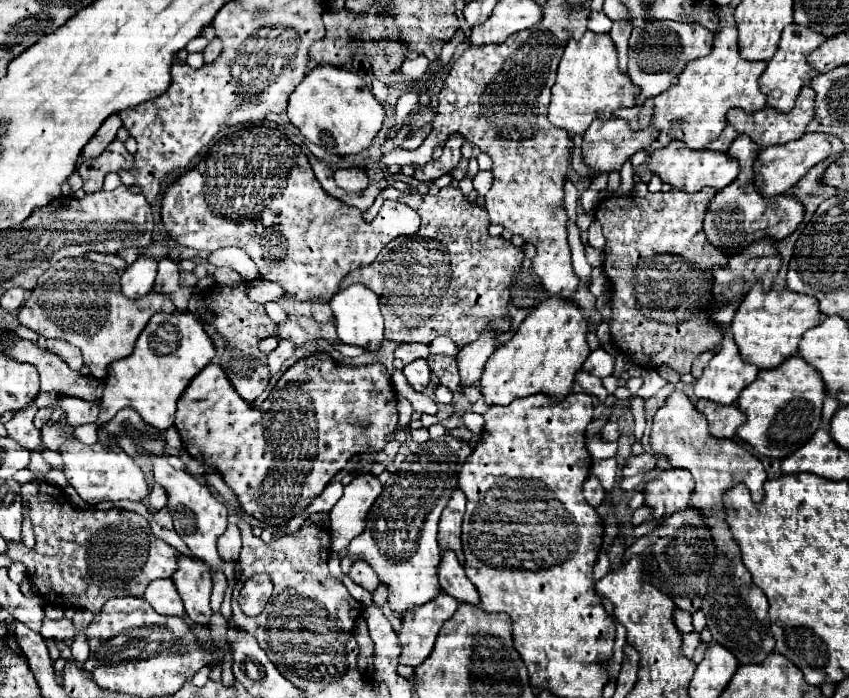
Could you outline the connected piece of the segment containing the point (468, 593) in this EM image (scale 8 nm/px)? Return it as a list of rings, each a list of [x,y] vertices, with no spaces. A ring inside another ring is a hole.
[[[452,549],[442,551],[442,559],[438,565],[438,581],[440,581],[440,587],[454,599],[478,605],[478,601],[480,601],[478,591],[466,577],[464,567],[458,563],[456,553]]]

